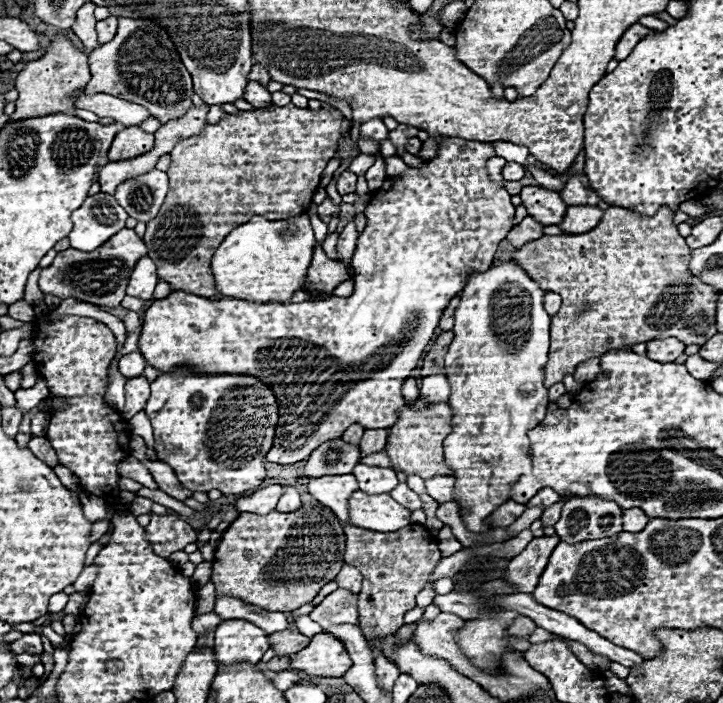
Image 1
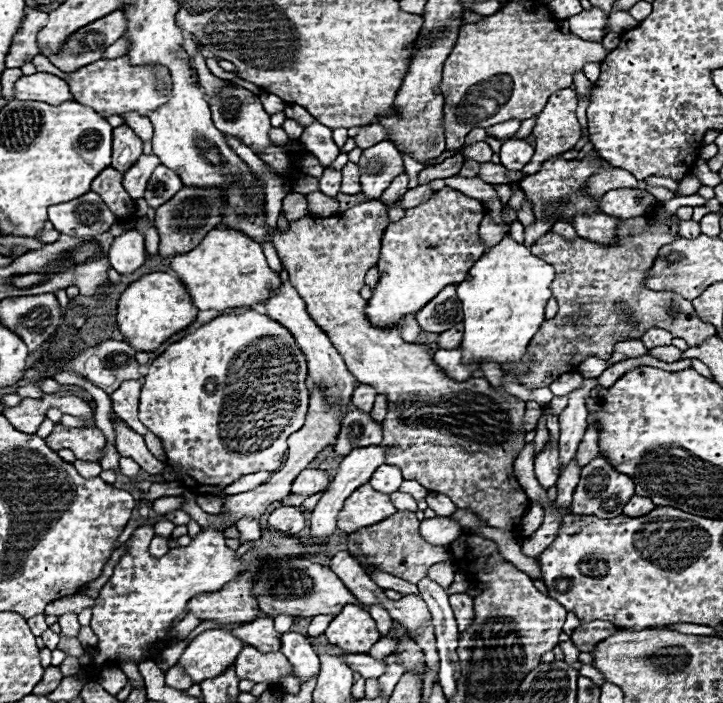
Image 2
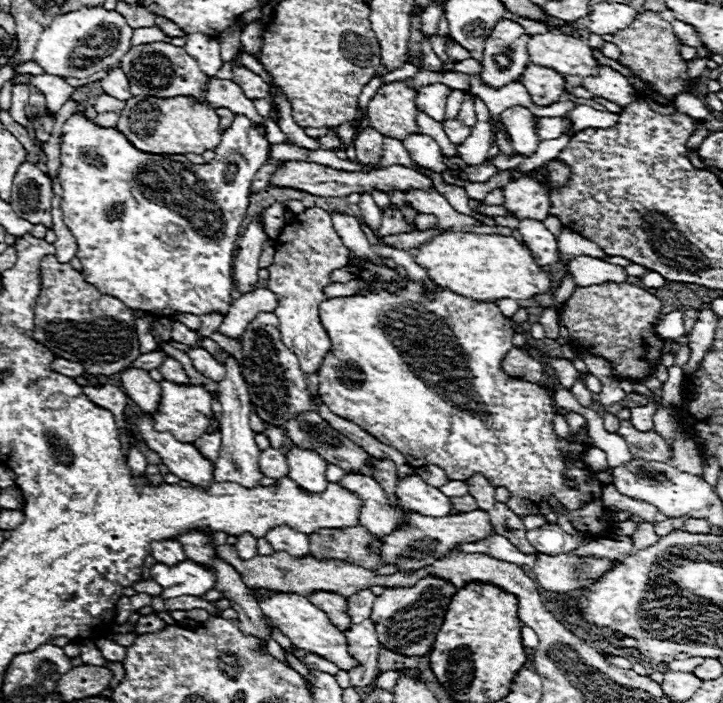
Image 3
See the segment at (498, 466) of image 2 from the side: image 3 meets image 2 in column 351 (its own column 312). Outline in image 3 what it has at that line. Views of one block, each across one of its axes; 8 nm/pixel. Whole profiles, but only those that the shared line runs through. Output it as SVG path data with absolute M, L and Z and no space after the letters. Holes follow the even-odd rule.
M308 208L302 214L296 214L292 224L284 226L278 236L276 256L272 266L268 266L266 288L272 290L278 298L274 314L280 320L282 342L298 356L302 370L318 372L324 356L330 350L330 338L320 322L320 304L328 300L324 288L332 284L330 272L348 266L352 262L350 250L342 244L340 236L332 226L332 216L322 208Z

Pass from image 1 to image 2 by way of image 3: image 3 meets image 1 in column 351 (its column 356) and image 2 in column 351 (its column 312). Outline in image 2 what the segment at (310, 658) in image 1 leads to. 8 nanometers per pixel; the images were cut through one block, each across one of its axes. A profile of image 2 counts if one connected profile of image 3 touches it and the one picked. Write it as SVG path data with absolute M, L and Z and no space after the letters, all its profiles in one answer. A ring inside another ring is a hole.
M348 604L326 628L326 640L338 644L346 654L366 654L374 642L380 640L376 622L370 618L368 610Z

